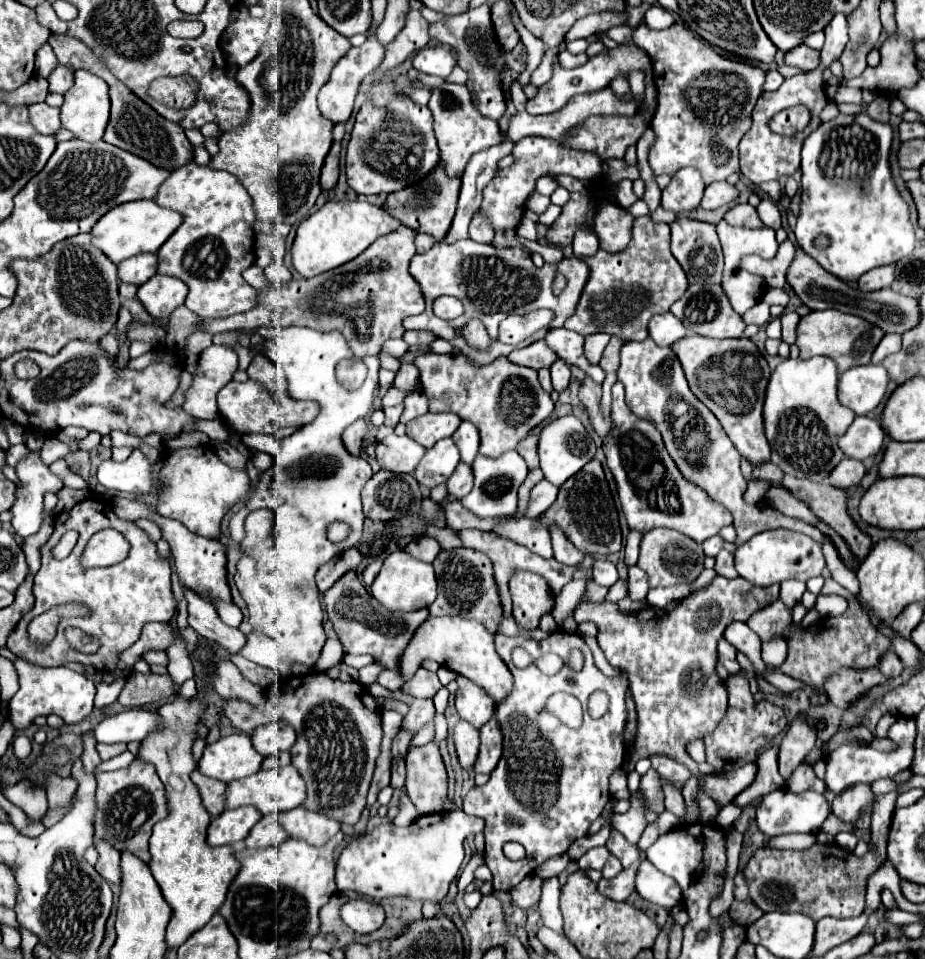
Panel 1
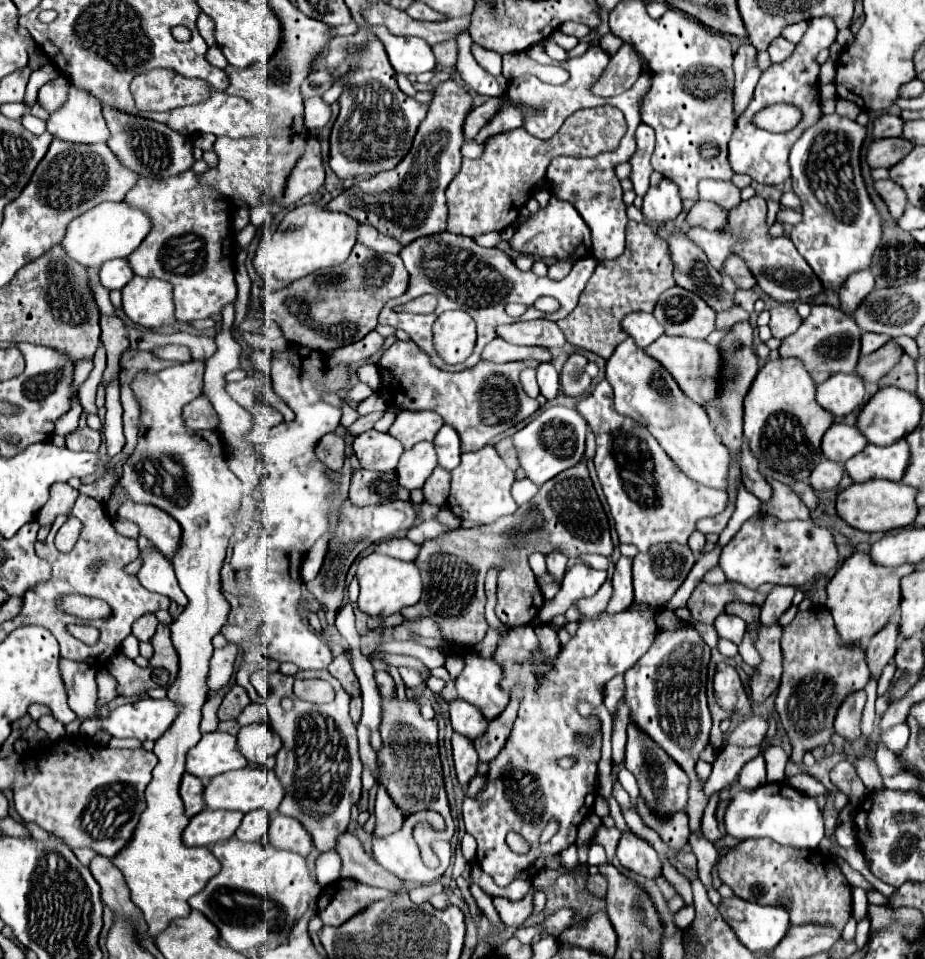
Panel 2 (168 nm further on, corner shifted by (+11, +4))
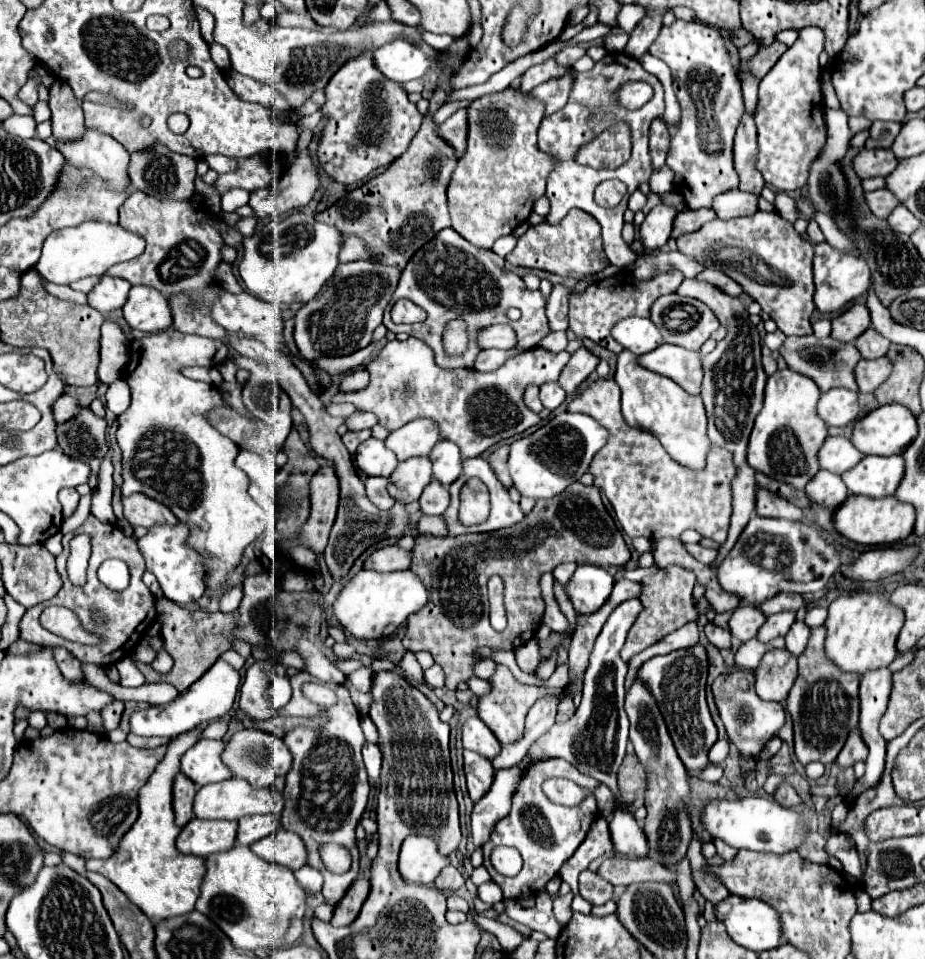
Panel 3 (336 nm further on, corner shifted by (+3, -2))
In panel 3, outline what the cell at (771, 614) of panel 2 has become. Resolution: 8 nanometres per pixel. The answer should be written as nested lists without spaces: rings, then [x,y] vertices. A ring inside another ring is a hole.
[[[783,611],[783,613],[775,613],[769,615],[767,621],[763,623],[763,627],[757,633],[757,639],[763,643],[773,641],[775,637],[785,637],[785,633],[789,631],[789,627],[795,623],[795,613],[791,611]]]

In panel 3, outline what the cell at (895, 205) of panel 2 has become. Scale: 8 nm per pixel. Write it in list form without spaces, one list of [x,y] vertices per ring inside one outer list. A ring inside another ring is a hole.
[[[877,189],[873,193],[865,193],[865,199],[873,215],[877,215],[879,219],[885,219],[885,215],[889,215],[889,211],[893,211],[893,207],[899,205],[897,197],[889,189]]]

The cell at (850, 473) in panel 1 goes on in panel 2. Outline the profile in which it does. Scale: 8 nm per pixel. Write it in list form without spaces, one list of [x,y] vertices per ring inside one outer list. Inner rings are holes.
[[[823,459],[815,469],[813,473],[809,475],[809,483],[815,491],[827,491],[827,489],[835,489],[843,477],[843,465],[835,463],[835,461],[829,461],[829,459]]]

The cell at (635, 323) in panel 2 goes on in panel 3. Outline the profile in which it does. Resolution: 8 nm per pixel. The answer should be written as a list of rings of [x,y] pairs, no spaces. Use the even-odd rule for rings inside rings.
[[[629,317],[619,321],[613,327],[613,337],[635,355],[649,353],[663,343],[655,323],[651,319],[641,319],[641,317]]]

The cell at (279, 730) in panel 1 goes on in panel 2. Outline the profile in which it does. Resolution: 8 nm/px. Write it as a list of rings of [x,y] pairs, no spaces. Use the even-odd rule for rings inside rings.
[[[253,723],[239,729],[237,749],[251,765],[265,765],[281,749],[281,739],[269,725]]]

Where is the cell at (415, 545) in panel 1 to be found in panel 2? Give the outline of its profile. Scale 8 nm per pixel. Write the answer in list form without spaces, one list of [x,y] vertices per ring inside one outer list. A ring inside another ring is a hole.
[[[405,537],[403,539],[389,539],[389,541],[383,541],[375,547],[377,553],[387,555],[387,557],[395,557],[395,559],[401,559],[401,561],[415,561],[417,549],[419,549],[419,545],[411,543]]]

